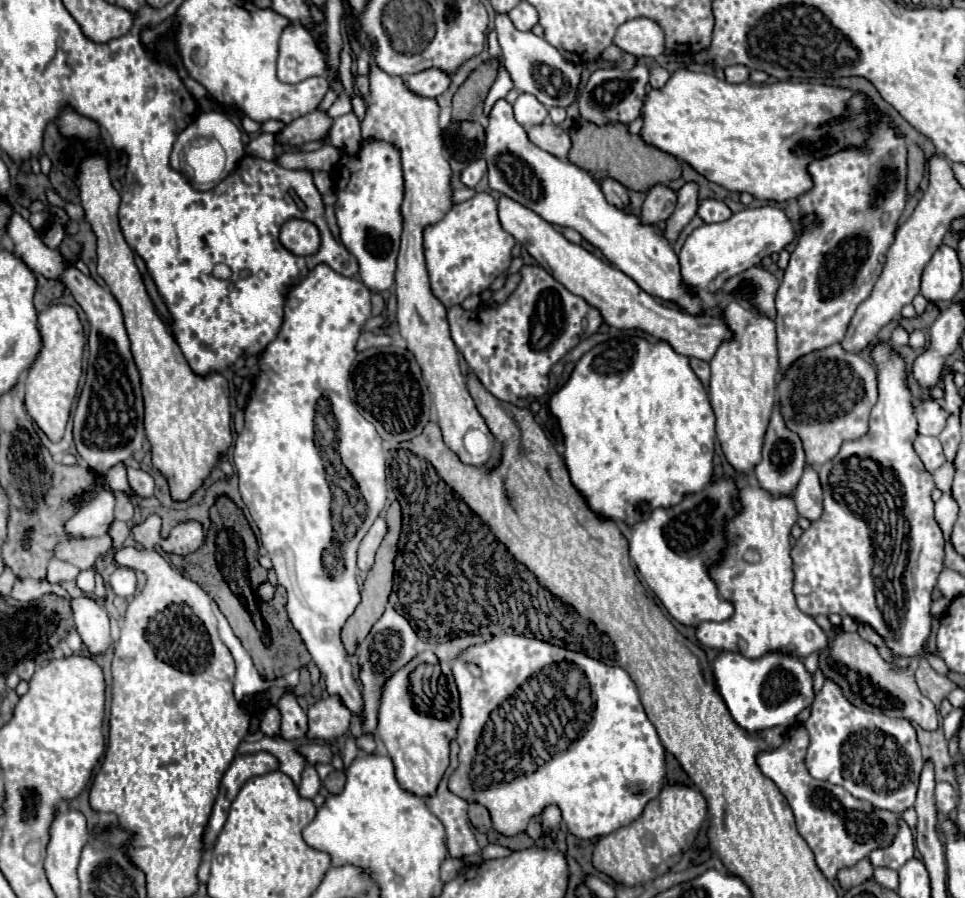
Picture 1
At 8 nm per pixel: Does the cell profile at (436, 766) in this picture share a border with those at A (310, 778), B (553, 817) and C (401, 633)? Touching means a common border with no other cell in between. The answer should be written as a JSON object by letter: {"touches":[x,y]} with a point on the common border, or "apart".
{"A":"apart","B":"apart","C":{"touches":[384,686]}}

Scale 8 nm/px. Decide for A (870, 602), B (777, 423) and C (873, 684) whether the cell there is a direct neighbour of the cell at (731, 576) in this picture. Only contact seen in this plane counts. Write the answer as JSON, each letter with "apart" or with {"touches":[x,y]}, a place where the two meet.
{"A":{"touches":[793,585]},"B":{"touches":[771,492]},"C":{"touches":[822,631]}}

